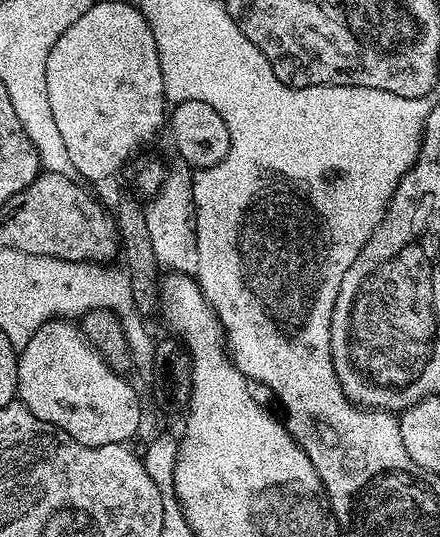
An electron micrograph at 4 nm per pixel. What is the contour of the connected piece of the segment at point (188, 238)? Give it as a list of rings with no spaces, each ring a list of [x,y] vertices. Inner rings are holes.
[[[177,161],[165,172],[165,179],[144,208],[148,232],[151,233],[152,248],[162,268],[170,267],[173,273],[193,273],[197,270],[199,249],[193,206],[193,175],[186,164]]]

